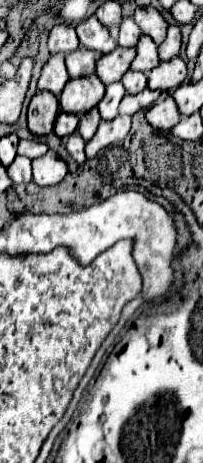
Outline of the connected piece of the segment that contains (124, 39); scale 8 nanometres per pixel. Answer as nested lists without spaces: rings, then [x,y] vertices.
[[[133,16],[123,18],[121,30],[119,30],[119,46],[123,46],[123,48],[135,46],[137,40],[139,40],[139,36],[141,36],[141,30],[139,30],[139,26],[135,24]]]

